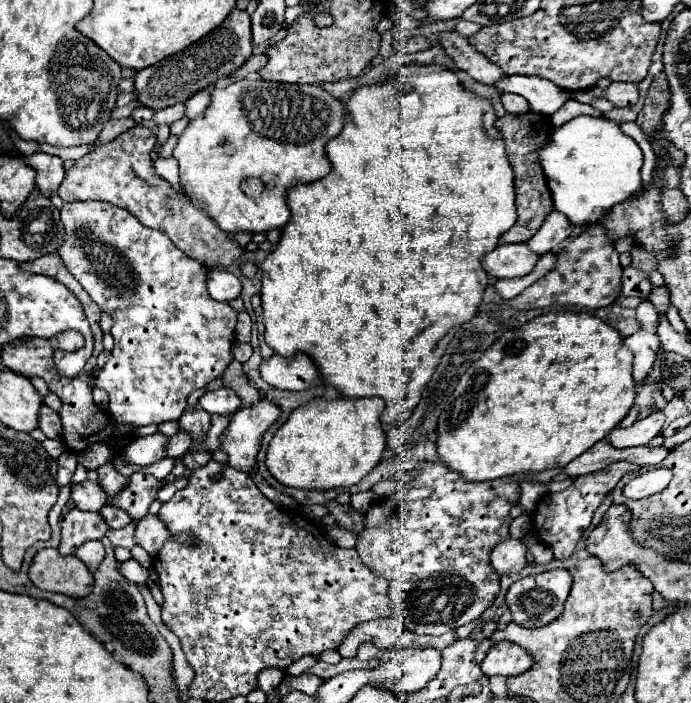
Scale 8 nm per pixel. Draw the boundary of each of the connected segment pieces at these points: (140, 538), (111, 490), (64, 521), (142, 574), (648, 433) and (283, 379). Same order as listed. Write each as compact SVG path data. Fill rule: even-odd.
M156 515L144 517L144 521L136 523L134 541L150 555L156 557L156 553L162 549L164 541L168 539L168 529L164 529L164 523Z
M106 463L106 465L98 467L98 483L102 485L102 489L106 491L108 497L116 497L118 493L122 493L128 487L130 479L124 477L124 475L120 475L114 469L112 463Z
M70 509L60 517L62 541L58 551L64 555L72 555L82 543L92 539L102 539L108 531L108 525L98 513L86 513L80 509Z
M134 559L124 561L120 573L122 573L128 581L132 581L132 583L138 583L138 585L146 585L146 583L148 583L148 571L146 571L140 563L136 563Z
M652 413L644 419L638 419L632 427L628 429L614 429L610 431L608 439L616 449L624 449L624 447L636 447L636 445L646 445L650 443L656 435L660 435L664 427L664 413Z
M272 355L260 365L262 379L274 389L302 391L320 379L320 373L308 355L294 355L290 359Z

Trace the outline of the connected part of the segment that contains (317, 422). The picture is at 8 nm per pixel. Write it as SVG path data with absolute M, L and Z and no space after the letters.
M338 397L330 403L322 399L310 401L292 411L288 421L276 431L266 453L268 471L278 483L294 489L328 491L356 485L378 465L386 447L386 433L380 425L382 409L384 401L378 397Z

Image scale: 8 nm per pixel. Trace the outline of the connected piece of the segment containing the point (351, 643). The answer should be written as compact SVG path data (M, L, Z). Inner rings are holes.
M380 619L380 621L368 621L364 625L358 625L352 629L350 637L344 641L344 645L338 649L342 657L356 657L358 647L362 643L372 643L378 649L388 649L398 643L400 633L404 633L406 627L400 619Z

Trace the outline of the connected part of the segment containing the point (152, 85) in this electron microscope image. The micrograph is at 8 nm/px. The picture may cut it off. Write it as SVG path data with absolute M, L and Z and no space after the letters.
M232 9L232 13L224 19L220 27L210 31L206 37L186 47L184 51L162 59L160 63L146 67L136 73L136 95L142 105L152 109L166 109L174 103L186 101L196 91L214 85L224 75L232 75L246 59L252 55L252 33L250 33L250 15L240 9Z

